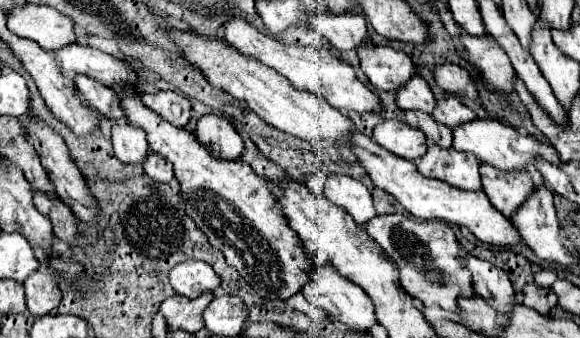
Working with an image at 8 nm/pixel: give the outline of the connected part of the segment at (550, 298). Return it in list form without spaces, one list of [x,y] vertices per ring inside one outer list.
[[[526,284],[524,286],[524,306],[534,308],[540,314],[548,314],[550,308],[556,306],[558,298],[550,288],[540,288],[536,284]]]

